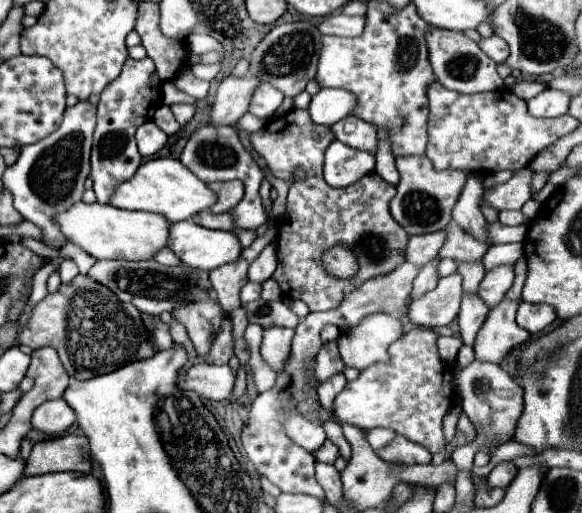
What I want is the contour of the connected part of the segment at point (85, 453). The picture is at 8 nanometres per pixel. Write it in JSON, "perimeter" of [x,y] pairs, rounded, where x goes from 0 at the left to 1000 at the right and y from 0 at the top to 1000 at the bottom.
{"perimeter":[[[108,846],[91,858],[74,858],[57,869],[43,924],[64,928],[81,920],[146,920],[160,916],[153,858],[146,850]]]}

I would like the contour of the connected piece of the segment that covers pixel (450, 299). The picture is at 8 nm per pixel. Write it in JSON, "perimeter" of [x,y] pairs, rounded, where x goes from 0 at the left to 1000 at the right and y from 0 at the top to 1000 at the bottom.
{"perimeter":[[[785,530],[775,538],[754,542],[744,565],[730,569],[723,581],[703,593],[699,624],[720,639],[768,635],[789,612],[792,573],[796,573],[792,538]]]}

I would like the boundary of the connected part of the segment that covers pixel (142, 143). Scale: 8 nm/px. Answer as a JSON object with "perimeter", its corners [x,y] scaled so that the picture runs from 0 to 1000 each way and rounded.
{"perimeter":[[[259,234],[235,250],[232,269],[235,269],[235,285],[239,285],[242,304],[270,300],[284,285],[284,277],[287,277],[287,261],[277,250],[270,250]]]}

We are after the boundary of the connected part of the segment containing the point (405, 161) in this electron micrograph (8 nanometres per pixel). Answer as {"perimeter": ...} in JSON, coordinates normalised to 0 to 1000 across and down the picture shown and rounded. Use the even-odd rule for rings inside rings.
{"perimeter":[[[734,304],[682,308],[682,331],[689,347],[682,359],[682,378],[668,394],[668,409],[679,433],[692,441],[703,460],[761,448],[775,433],[775,409],[799,363],[802,335],[778,331],[778,327],[751,335]]]}

